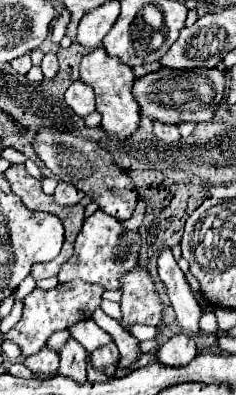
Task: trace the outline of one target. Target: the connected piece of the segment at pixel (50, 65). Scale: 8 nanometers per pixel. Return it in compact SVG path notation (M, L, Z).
M52 51L46 53L40 67L42 67L42 71L44 71L44 77L52 79L52 75L56 75L56 71L58 71L58 59L56 59L56 53L52 53Z

